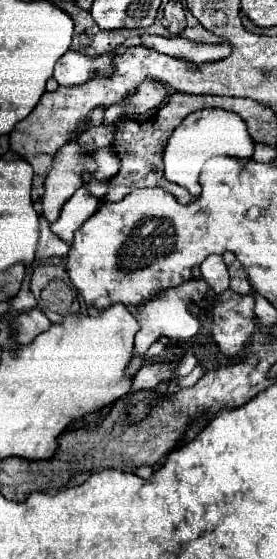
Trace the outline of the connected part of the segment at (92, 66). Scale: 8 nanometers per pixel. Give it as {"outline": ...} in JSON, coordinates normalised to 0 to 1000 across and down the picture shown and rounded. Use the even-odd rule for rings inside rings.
{"outline":[[[245,89],[195,122],[195,140],[217,154],[289,154],[339,136],[404,136],[412,132],[412,93],[361,100],[310,100],[267,89]]]}

